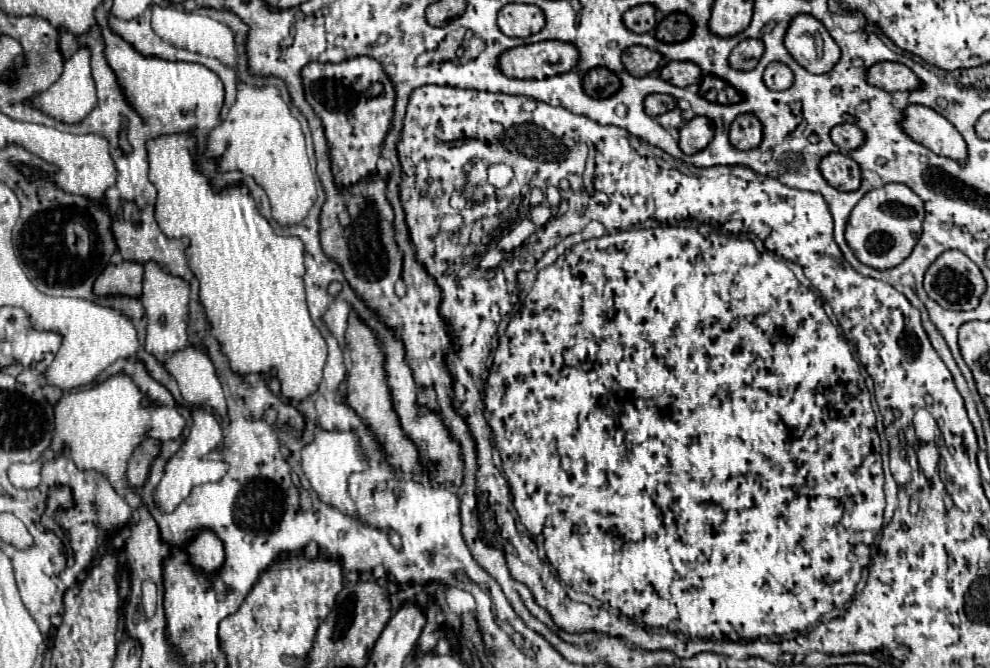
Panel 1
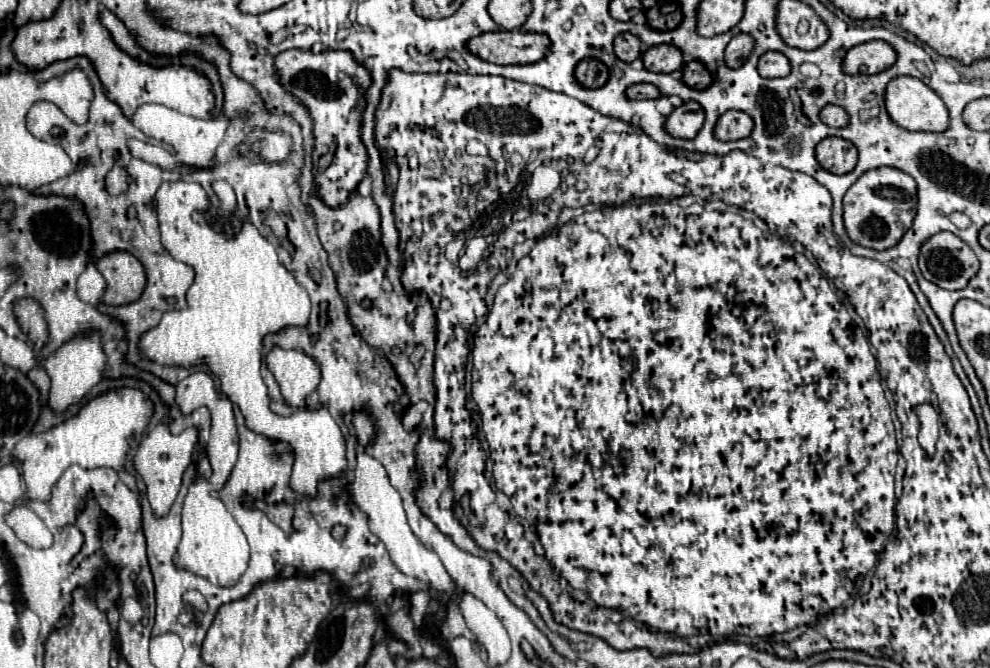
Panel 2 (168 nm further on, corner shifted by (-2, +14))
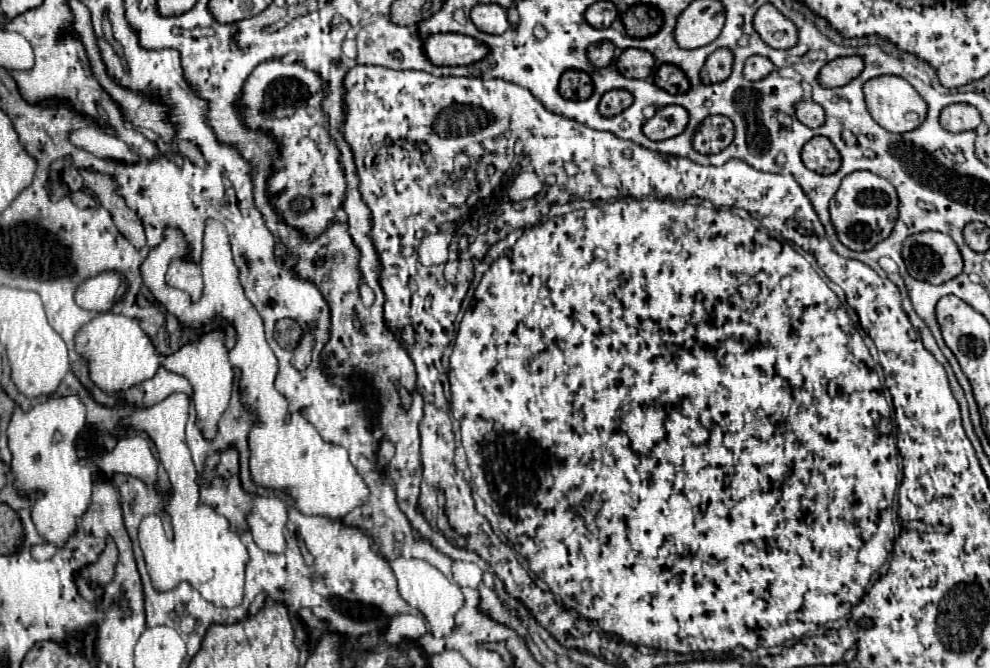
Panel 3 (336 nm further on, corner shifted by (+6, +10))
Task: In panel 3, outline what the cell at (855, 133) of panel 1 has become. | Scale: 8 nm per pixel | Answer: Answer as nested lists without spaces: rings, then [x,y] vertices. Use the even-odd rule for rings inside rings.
[[[803,100],[797,104],[797,118],[809,128],[819,128],[825,122],[825,110],[813,100]]]

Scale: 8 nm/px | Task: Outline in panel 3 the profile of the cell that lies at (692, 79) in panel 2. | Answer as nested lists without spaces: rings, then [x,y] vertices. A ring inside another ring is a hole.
[[[673,64],[659,66],[653,80],[659,88],[667,90],[669,94],[685,94],[689,90],[689,80],[687,80],[685,72]]]

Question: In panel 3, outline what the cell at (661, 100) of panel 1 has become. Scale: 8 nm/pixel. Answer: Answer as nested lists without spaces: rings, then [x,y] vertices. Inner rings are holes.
[[[609,90],[601,102],[599,102],[599,112],[603,116],[615,116],[629,108],[633,104],[633,94],[627,90]]]

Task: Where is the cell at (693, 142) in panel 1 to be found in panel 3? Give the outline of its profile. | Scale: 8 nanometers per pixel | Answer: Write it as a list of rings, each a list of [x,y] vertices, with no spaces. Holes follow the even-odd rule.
[[[663,106],[643,124],[643,134],[649,140],[669,140],[679,136],[689,122],[689,112],[683,106]]]

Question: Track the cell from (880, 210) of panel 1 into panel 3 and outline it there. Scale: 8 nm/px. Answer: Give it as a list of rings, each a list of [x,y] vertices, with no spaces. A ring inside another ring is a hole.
[[[853,172],[843,178],[841,188],[831,200],[829,212],[831,212],[831,222],[835,226],[837,238],[849,250],[857,250],[857,252],[871,250],[893,232],[895,220],[899,216],[897,190],[889,180],[873,172]]]

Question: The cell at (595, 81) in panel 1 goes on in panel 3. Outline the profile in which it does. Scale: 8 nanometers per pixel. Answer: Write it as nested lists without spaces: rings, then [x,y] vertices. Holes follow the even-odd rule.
[[[567,70],[561,76],[559,90],[569,100],[587,100],[593,94],[593,80],[583,70]]]

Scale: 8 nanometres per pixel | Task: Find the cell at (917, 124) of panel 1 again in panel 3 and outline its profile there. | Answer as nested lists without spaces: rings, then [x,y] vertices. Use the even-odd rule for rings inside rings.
[[[877,76],[863,86],[867,108],[873,120],[889,132],[911,132],[919,128],[927,116],[927,102],[919,96],[919,92],[901,76]]]

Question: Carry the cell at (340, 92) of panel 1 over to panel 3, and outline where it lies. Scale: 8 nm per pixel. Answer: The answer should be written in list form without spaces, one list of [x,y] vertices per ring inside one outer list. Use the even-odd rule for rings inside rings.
[[[273,58],[251,72],[245,82],[245,100],[241,100],[249,126],[269,130],[281,142],[275,172],[267,180],[267,190],[283,220],[293,228],[301,228],[305,236],[325,232],[337,208],[343,204],[347,188],[341,152],[329,136],[327,116],[321,106],[325,96],[327,82],[319,72],[309,70],[301,62],[285,64]]]

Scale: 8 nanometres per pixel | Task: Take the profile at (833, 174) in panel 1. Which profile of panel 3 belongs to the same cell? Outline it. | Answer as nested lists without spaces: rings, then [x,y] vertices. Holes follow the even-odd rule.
[[[817,136],[803,146],[803,164],[817,174],[835,174],[841,168],[841,154],[829,138]]]

